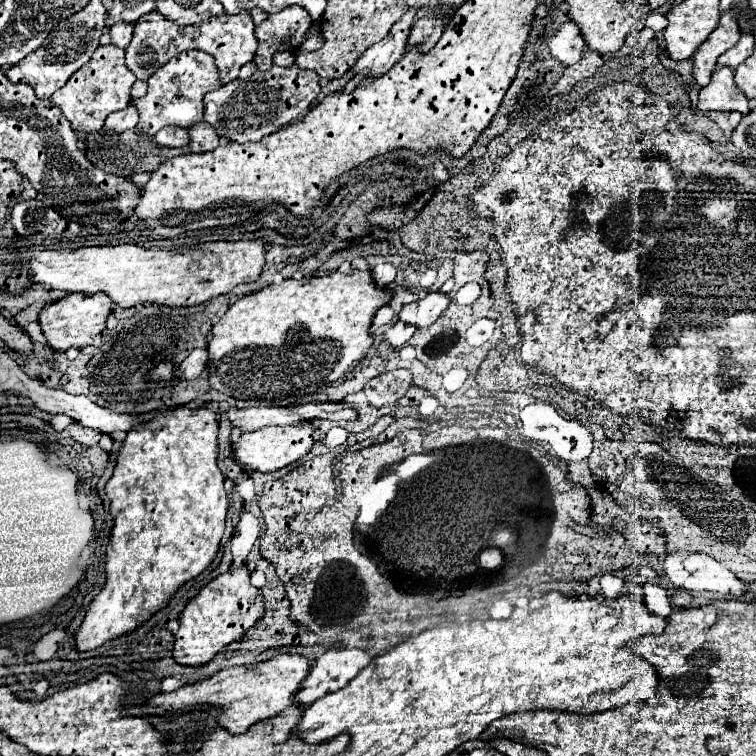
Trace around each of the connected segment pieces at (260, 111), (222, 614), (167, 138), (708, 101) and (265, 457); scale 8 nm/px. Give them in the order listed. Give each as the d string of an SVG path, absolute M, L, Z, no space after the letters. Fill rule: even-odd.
M272 67L264 73L256 71L250 79L232 81L210 95L210 125L220 137L232 139L236 143L260 141L262 137L278 131L280 127L292 123L294 119L308 113L310 105L320 93L318 75L294 67Z
M246 565L240 569L228 569L224 575L210 581L180 615L180 629L174 635L176 641L172 649L174 661L184 667L200 667L206 665L226 645L240 641L264 613L264 601L258 599L260 589L250 585L250 571Z
M162 127L160 133L154 135L154 139L164 147L184 147L188 145L188 131L182 127Z
M724 67L712 73L710 83L700 91L696 107L700 111L738 111L742 115L750 113L748 99L744 97L744 93L740 93L740 89L736 89L732 69Z
M298 423L288 427L264 427L260 431L242 433L234 445L234 457L242 467L250 467L254 471L278 471L288 467L290 463L302 459L314 445L314 425L312 423Z

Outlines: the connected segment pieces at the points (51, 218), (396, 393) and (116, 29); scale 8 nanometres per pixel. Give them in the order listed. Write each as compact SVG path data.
M30 199L30 201L22 201L12 209L12 217L10 217L16 235L20 237L32 237L32 235L40 235L40 237L60 237L66 227L68 221L56 213L54 209L44 207L42 201Z
M396 369L396 371L384 373L380 377L374 377L364 387L364 393L366 393L370 405L382 407L382 405L392 405L400 397L404 397L404 393L410 389L410 385L412 385L412 373L408 369Z
M114 23L110 29L110 43L114 45L120 45L120 47L128 47L130 39L132 39L132 31L134 31L134 25L132 23Z

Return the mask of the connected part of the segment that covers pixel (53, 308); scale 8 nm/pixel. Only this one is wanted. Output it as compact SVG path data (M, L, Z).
M82 293L66 295L64 299L46 305L40 311L40 327L44 331L44 337L48 345L56 351L68 351L70 347L84 349L94 343L94 337L100 335L106 329L106 319L110 315L112 299L108 299L104 293L96 293L92 297L84 297Z

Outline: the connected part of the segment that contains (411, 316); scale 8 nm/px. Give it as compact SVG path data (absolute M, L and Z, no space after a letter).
M428 293L424 299L418 299L406 307L402 307L400 311L400 321L406 325L414 325L414 327L430 327L440 315L442 311L448 307L450 297L444 293Z

